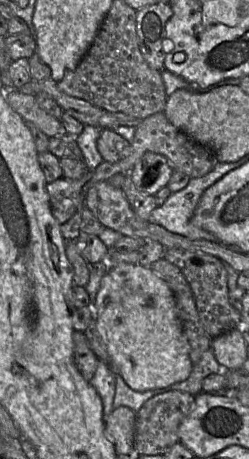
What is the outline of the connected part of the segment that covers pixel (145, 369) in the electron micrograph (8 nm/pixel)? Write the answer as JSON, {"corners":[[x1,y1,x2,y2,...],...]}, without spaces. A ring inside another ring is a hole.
{"corners":[[129,263,109,266,101,279,93,311,113,370,132,390,170,387,191,374,190,345,178,316,175,295,149,266]]}

